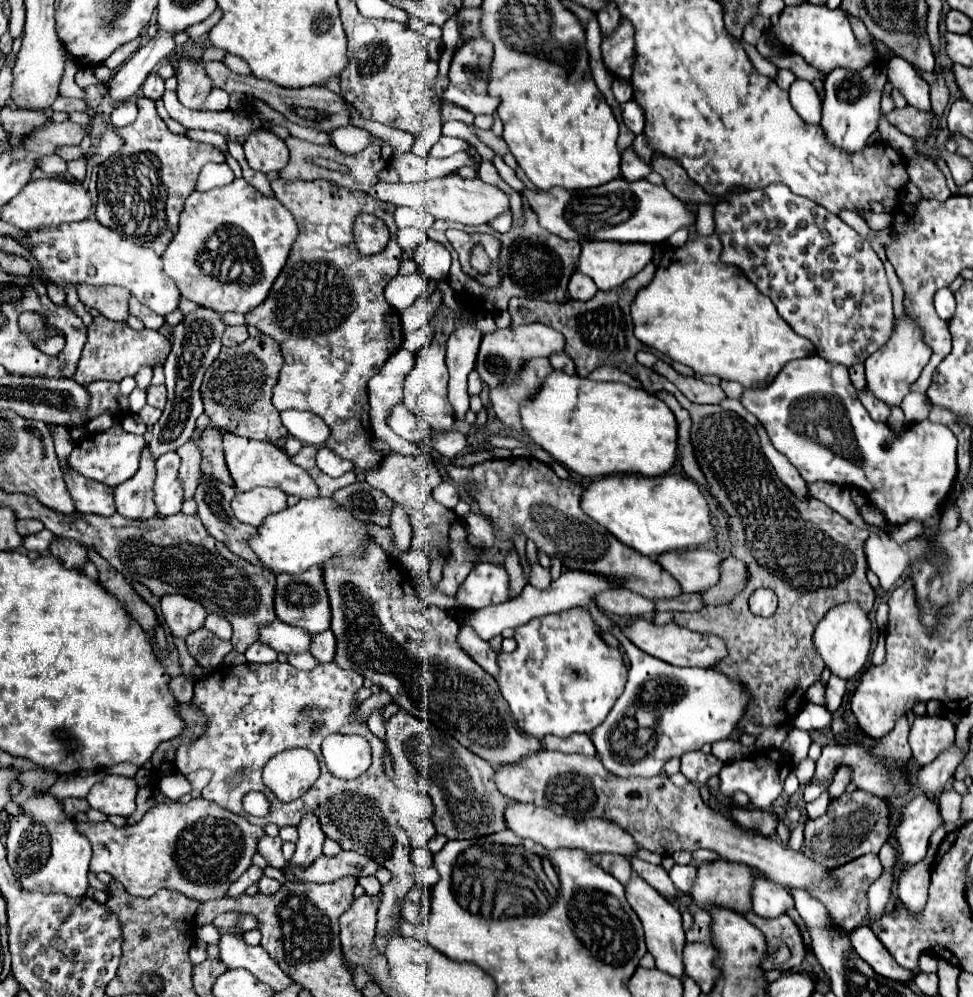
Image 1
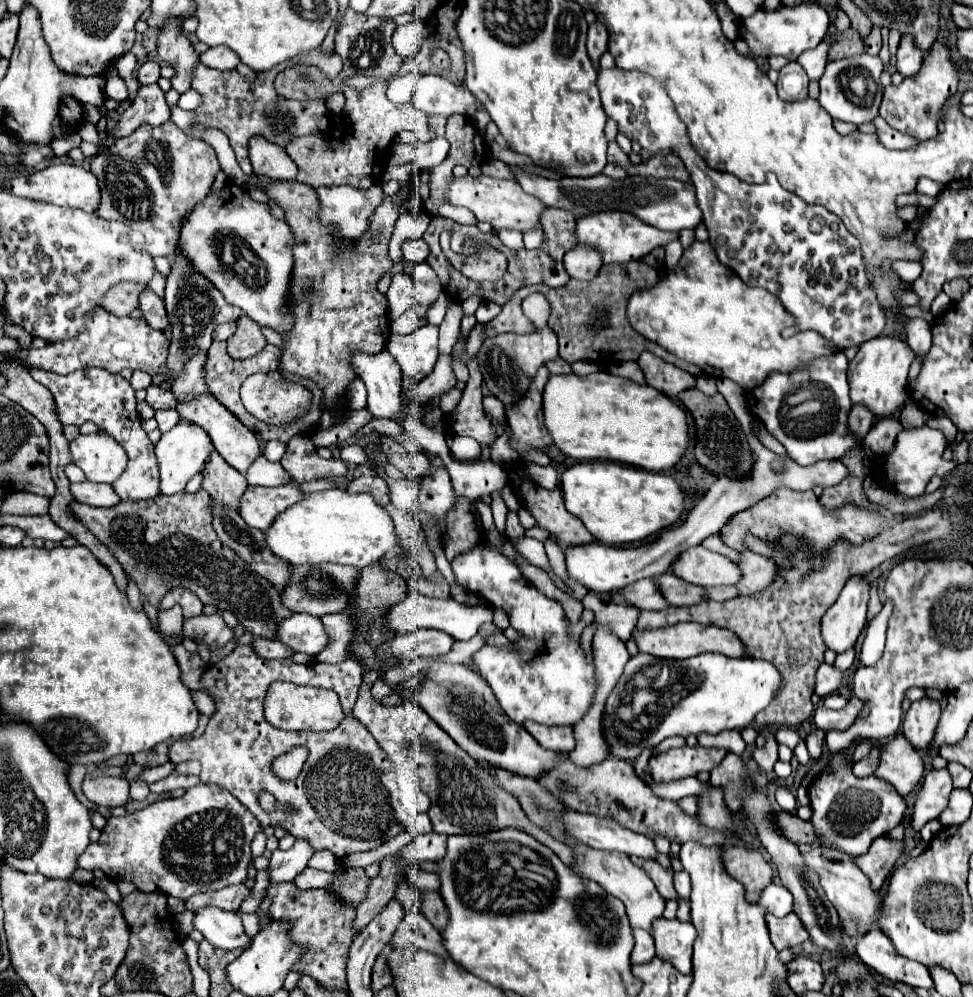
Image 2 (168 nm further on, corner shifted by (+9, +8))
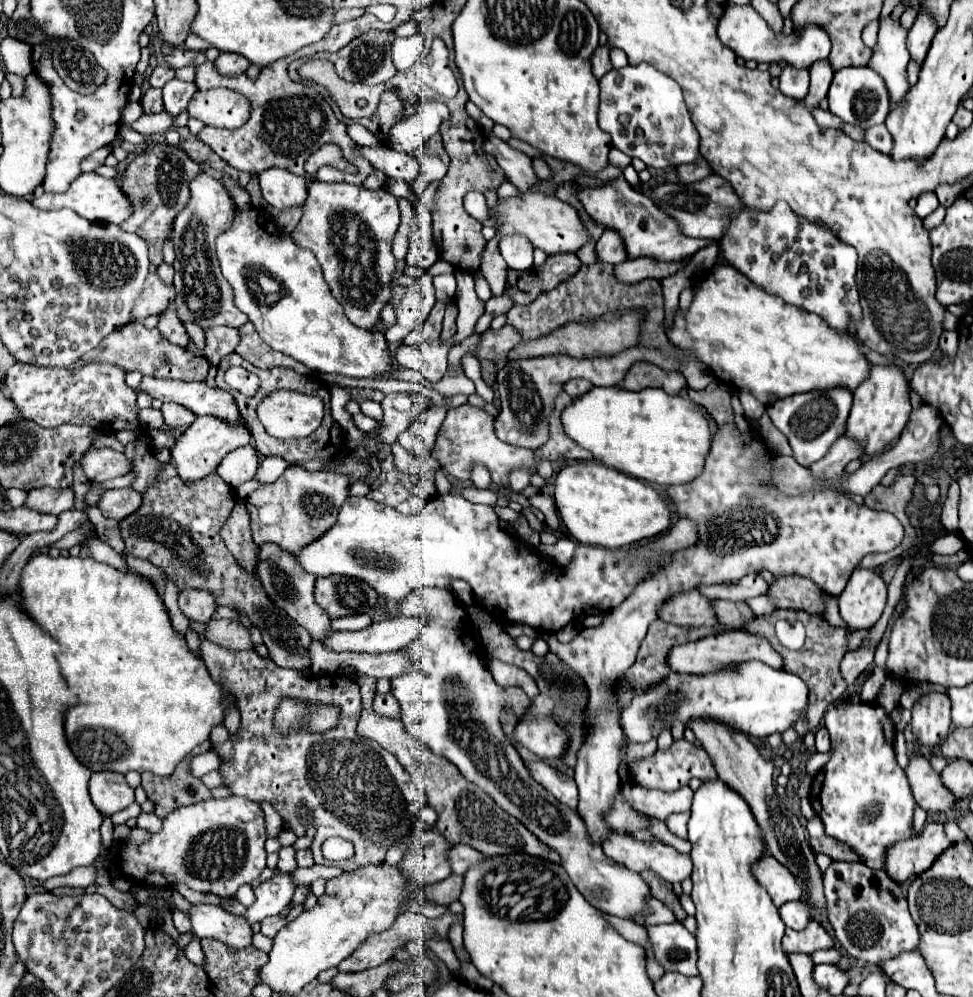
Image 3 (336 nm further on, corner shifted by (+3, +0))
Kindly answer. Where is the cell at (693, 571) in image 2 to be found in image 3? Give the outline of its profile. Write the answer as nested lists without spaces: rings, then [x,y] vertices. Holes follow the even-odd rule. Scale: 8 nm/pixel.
[[[760,574],[754,576],[744,576],[738,584],[716,584],[716,586],[706,586],[700,588],[700,592],[704,596],[710,596],[712,600],[720,598],[720,600],[746,600],[746,598],[754,598],[760,594],[768,592],[768,584],[764,582],[764,578]]]

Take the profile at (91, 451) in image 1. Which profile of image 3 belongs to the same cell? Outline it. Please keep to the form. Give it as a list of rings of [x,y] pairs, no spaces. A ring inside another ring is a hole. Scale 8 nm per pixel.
[[[90,448],[80,460],[80,468],[90,482],[104,482],[126,474],[130,470],[130,464],[124,454],[112,448]]]

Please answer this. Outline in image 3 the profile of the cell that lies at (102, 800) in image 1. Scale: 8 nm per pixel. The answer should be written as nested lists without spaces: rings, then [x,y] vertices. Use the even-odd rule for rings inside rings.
[[[98,772],[90,778],[90,798],[104,816],[112,816],[134,802],[134,790],[126,784],[124,775]]]

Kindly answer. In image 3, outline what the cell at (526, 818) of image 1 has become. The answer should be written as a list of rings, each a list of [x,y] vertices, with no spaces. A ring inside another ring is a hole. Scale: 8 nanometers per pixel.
[[[612,834],[602,844],[608,858],[626,866],[632,872],[650,870],[662,880],[676,884],[692,874],[690,854],[682,854],[676,848],[662,842],[638,842],[628,834]]]

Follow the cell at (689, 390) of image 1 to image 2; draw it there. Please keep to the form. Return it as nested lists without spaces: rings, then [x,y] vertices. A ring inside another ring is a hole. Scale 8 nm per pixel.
[[[642,352],[638,364],[646,376],[646,382],[670,398],[676,398],[676,394],[682,390],[696,388],[696,378],[692,374],[674,364],[664,362],[652,352]]]

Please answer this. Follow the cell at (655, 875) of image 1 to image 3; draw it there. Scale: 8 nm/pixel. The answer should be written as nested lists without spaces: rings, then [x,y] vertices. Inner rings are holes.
[[[642,872],[640,876],[642,876],[642,878],[646,880],[646,884],[650,886],[650,894],[652,894],[654,898],[658,898],[664,906],[668,906],[668,908],[676,914],[676,920],[682,922],[682,920],[686,918],[686,912],[682,910],[680,900],[678,900],[676,894],[672,892],[672,886],[666,884],[664,880],[658,880],[658,876],[654,876],[652,872]]]

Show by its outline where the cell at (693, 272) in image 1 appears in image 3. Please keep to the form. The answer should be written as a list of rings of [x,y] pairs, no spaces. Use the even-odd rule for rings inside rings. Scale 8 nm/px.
[[[718,266],[700,278],[700,282],[694,286],[690,310],[678,310],[668,336],[676,346],[694,350],[718,380],[730,386],[750,388],[752,394],[766,406],[780,398],[812,390],[848,388],[854,392],[870,376],[870,362],[852,334],[840,334],[814,312],[806,312],[784,302],[776,294],[764,292],[764,288],[738,274],[732,266]]]

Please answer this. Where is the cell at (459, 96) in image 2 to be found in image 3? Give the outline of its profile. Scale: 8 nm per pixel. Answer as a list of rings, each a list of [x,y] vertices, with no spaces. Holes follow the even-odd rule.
[[[428,100],[428,102],[420,104],[416,108],[414,116],[410,116],[404,122],[398,122],[390,130],[390,146],[398,152],[414,154],[438,132],[440,124],[442,124],[442,120],[446,120],[446,116],[450,116],[450,112],[448,112],[448,106],[442,102]]]

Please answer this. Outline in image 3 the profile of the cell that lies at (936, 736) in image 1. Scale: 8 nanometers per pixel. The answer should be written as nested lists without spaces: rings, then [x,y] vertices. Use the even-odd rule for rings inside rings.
[[[930,692],[912,706],[912,732],[926,746],[940,744],[950,732],[950,698]]]

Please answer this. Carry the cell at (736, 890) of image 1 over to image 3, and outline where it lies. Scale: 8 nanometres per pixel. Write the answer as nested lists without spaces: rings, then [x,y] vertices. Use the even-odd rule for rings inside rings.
[[[764,856],[762,860],[758,860],[752,866],[752,872],[758,878],[758,882],[770,892],[774,906],[780,908],[784,902],[802,898],[802,884],[774,856]]]

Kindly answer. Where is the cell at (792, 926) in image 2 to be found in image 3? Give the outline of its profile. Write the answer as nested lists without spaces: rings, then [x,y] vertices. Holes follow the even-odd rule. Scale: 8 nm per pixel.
[[[816,920],[808,924],[802,932],[796,930],[786,930],[782,938],[782,946],[786,952],[806,952],[812,954],[816,950],[828,950],[834,948],[834,938],[824,930],[824,926]]]

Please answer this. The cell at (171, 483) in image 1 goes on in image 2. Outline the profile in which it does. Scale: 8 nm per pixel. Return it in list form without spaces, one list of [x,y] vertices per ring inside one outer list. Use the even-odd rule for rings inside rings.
[[[178,422],[172,430],[164,432],[162,438],[160,438],[160,442],[154,448],[156,460],[158,460],[158,468],[160,468],[160,494],[172,496],[172,494],[182,492],[184,486],[186,486],[186,482],[194,474],[198,474],[202,470],[202,466],[208,462],[212,450],[214,450],[214,446],[208,440],[206,432],[202,432],[202,428],[196,426],[196,424]]]

